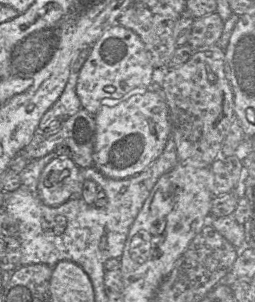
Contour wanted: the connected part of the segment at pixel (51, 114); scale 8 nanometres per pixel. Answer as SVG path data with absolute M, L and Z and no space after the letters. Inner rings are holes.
M70 72L66 86L55 103L43 114L38 124L38 131L44 131L55 119L65 119L82 109L76 92L78 74Z

